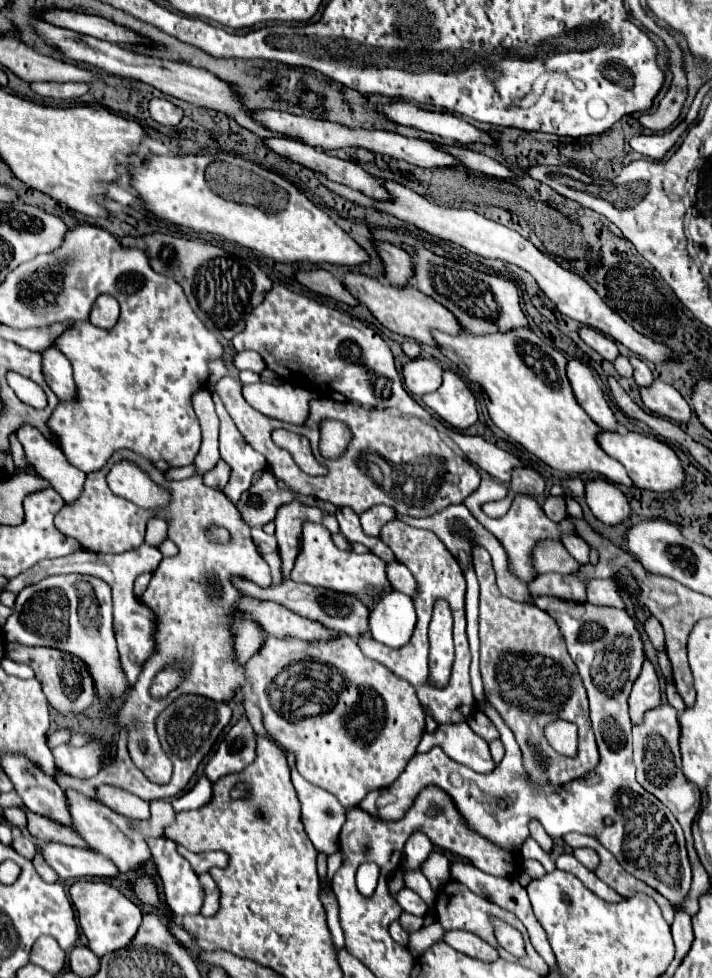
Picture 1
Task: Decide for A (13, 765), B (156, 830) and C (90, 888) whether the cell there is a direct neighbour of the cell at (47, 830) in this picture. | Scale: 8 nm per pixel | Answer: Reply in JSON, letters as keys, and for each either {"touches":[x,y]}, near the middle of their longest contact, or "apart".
{"A":{"touches":[47,818]},"B":{"touches":[81,836]},"C":"apart"}

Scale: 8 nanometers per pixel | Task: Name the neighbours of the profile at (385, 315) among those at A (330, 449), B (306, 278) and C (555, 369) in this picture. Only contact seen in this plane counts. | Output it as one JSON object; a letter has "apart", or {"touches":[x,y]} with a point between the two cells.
{"A":"apart","B":{"touches":[349,292]},"C":{"touches":[442,332]}}

